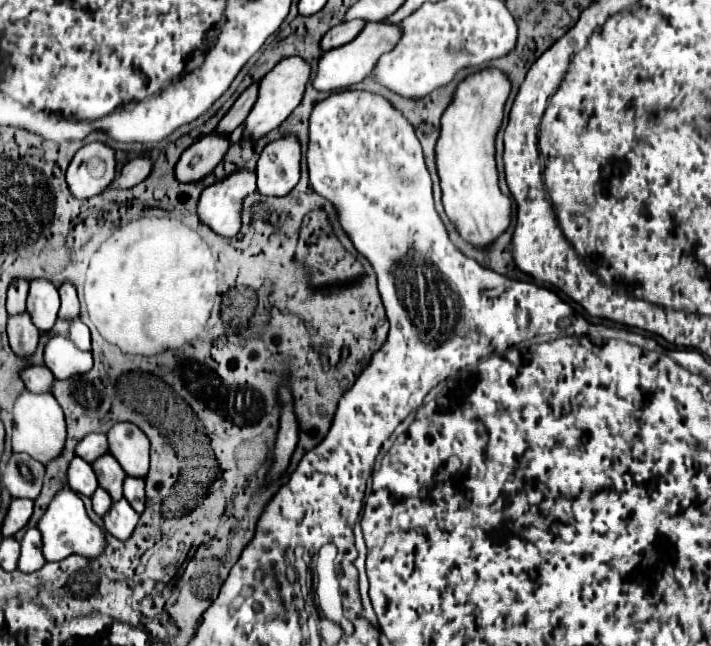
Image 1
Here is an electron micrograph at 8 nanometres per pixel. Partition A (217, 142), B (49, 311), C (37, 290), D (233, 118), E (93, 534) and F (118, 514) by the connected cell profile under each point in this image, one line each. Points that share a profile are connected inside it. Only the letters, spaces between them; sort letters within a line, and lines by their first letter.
A
B C
D
E
F

